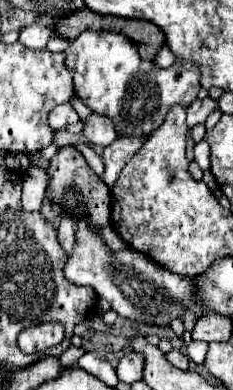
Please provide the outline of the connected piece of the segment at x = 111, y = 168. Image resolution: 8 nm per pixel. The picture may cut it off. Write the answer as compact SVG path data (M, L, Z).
M123 138L115 140L111 146L103 150L103 162L105 162L105 172L101 174L101 180L111 188L111 184L117 180L119 172L123 166L133 158L133 154L141 148L145 138Z

